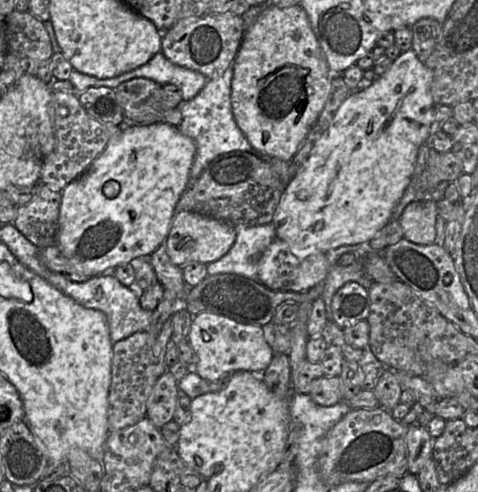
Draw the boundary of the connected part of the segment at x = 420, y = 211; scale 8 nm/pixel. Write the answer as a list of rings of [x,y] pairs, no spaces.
[[[432,199],[414,200],[400,217],[404,238],[419,245],[436,240],[437,203]]]

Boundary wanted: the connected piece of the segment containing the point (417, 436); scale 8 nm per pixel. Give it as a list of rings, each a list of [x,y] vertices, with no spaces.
[[[418,423],[408,427],[406,434],[408,473],[417,476],[421,468],[433,459],[434,440],[426,427]]]

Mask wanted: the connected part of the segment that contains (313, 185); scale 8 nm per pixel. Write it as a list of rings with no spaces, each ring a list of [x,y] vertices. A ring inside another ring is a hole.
[[[410,49],[406,52],[402,52],[399,57],[393,61],[389,70],[382,76],[377,77],[369,86],[361,90],[354,90],[337,110],[328,129],[316,140],[302,168],[295,176],[290,178],[272,220],[276,238],[285,241],[297,256],[305,257],[313,253],[327,253],[340,246],[368,243],[391,221],[392,213],[411,181],[418,150],[421,145],[430,141],[434,131],[434,110],[436,105],[431,94],[431,82],[431,71],[425,63],[418,58],[417,54]]]

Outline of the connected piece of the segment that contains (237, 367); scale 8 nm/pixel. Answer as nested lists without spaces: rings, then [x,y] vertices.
[[[202,312],[191,315],[188,341],[194,351],[189,371],[195,371],[208,382],[215,382],[236,371],[264,372],[275,353],[267,343],[262,327],[236,322],[226,316]]]

